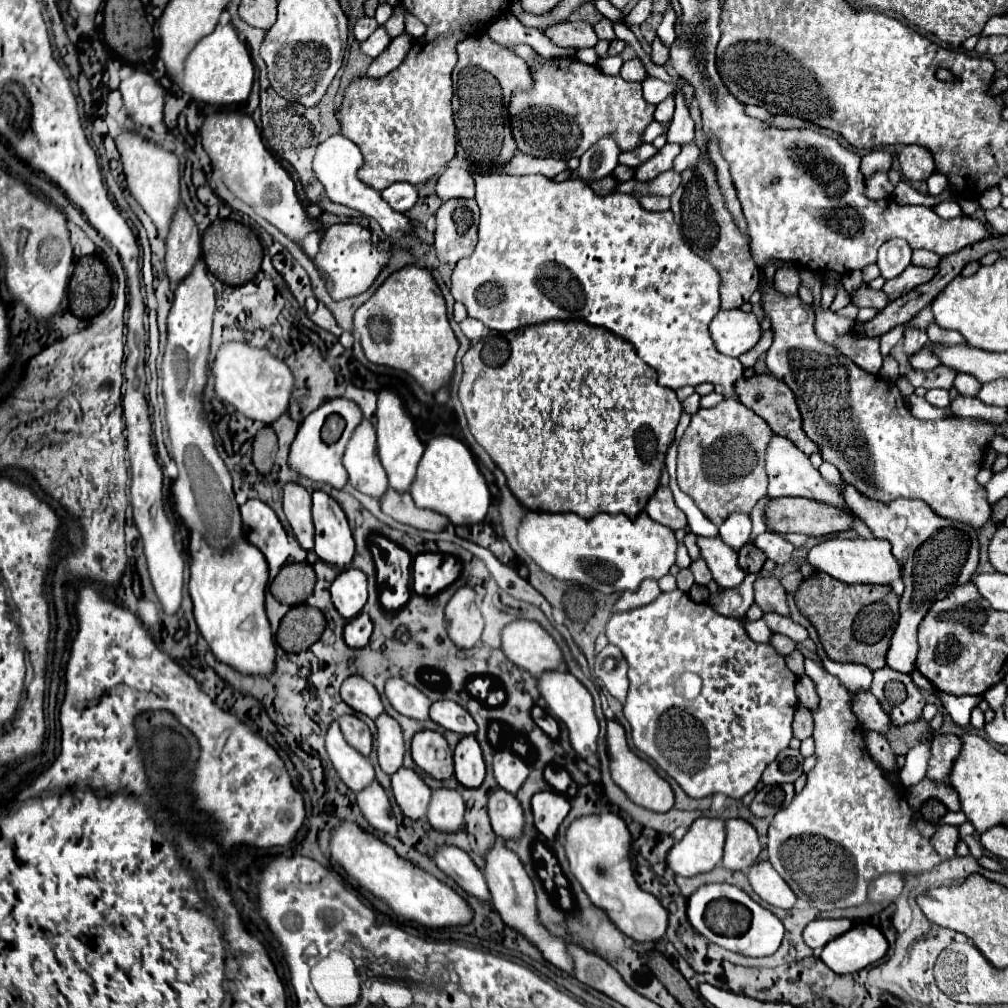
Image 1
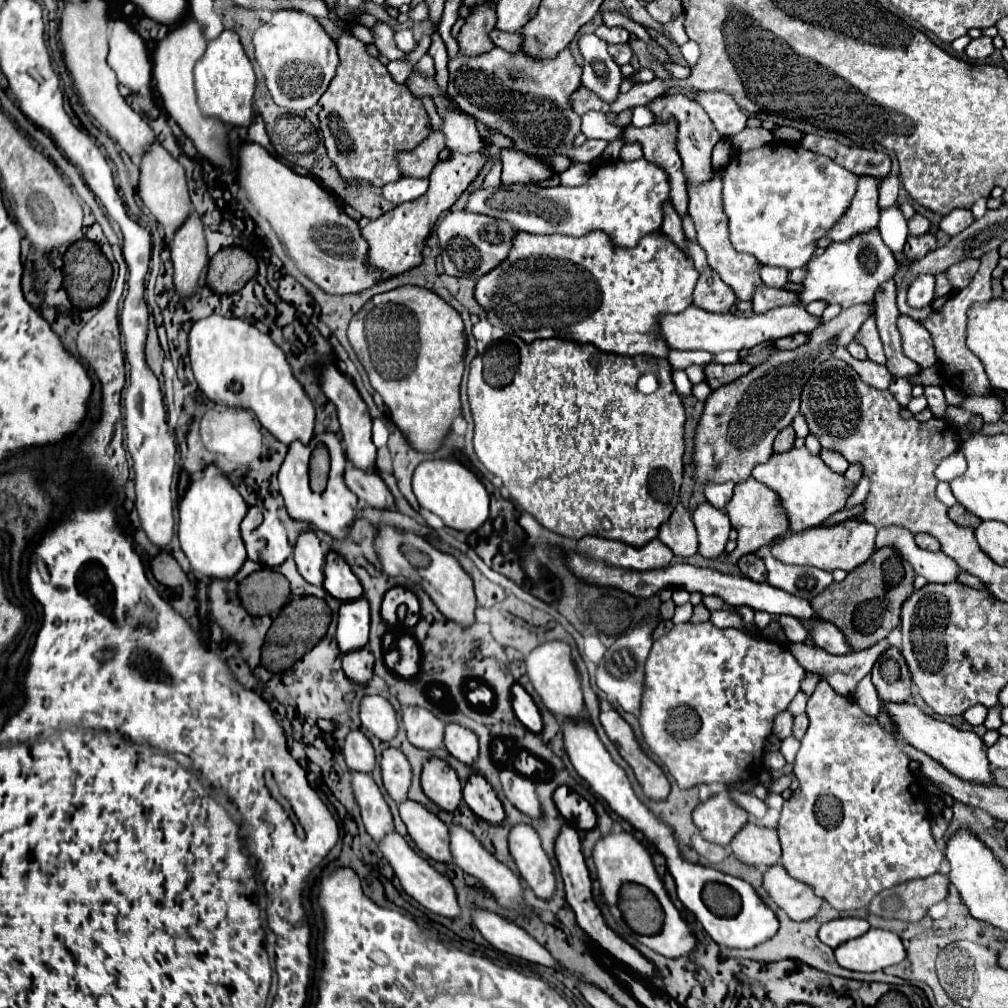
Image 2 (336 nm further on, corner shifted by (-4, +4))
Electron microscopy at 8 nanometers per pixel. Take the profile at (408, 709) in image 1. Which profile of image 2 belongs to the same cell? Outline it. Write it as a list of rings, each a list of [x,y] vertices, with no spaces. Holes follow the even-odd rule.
[[[407,707],[403,709],[403,723],[411,745],[425,751],[435,751],[443,747],[445,723],[439,721],[431,711],[423,707]]]

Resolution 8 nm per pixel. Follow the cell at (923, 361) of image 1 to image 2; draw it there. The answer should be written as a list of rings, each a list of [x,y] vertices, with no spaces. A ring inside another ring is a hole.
[[[901,315],[897,327],[903,337],[903,351],[909,359],[913,359],[919,367],[931,367],[937,363],[931,335],[921,323],[907,315]]]

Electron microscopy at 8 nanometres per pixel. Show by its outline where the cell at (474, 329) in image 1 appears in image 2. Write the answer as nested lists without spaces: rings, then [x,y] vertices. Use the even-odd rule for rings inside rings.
[[[481,319],[477,325],[473,325],[473,335],[477,341],[483,341],[483,343],[491,343],[491,323],[487,319]]]

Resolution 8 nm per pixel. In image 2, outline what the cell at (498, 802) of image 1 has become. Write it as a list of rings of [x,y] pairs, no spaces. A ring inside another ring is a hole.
[[[515,825],[509,833],[509,849],[533,893],[539,899],[551,899],[555,895],[555,875],[535,829],[531,825]]]

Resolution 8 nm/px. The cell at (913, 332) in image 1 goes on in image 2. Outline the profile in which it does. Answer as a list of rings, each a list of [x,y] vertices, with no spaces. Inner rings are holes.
[[[929,273],[919,275],[915,277],[915,283],[909,285],[907,303],[911,307],[927,307],[933,301],[933,291],[935,291],[935,277]]]

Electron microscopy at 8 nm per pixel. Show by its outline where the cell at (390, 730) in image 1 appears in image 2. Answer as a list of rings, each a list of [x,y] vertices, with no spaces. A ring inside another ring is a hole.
[[[385,749],[381,757],[383,785],[395,803],[407,799],[407,791],[411,785],[411,765],[407,757],[399,749]]]

